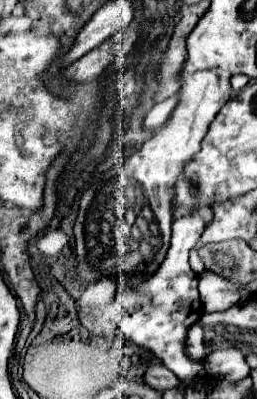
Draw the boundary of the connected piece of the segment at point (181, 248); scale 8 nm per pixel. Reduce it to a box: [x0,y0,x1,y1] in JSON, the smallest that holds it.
[111,211,205,383]

